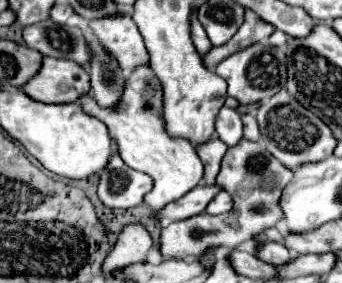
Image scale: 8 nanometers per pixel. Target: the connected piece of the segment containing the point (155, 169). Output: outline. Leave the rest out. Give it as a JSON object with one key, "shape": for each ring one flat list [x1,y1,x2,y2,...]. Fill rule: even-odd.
{"shape":[[140,67,134,73,122,91,120,103,116,107,100,107,92,95,82,95,80,105,88,115,98,117,110,131,110,139,118,149,122,161,154,179,154,189,144,197,152,211,162,209,166,203,180,199,190,189,194,189,202,179,202,161,196,155,196,149,182,139,170,139,164,131,162,121,162,87,154,77,150,67]]}

